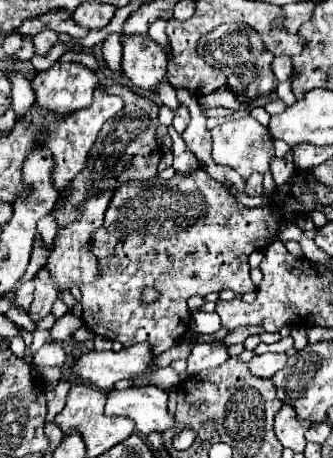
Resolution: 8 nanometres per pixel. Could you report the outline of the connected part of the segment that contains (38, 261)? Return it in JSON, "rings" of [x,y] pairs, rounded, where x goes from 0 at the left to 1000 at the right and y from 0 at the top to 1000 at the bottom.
{"rings":[[[111,511],[111,515],[105,515],[105,533],[99,533],[99,550],[93,550],[93,572],[87,572],[87,581],[81,581],[75,603],[69,603],[57,616],[81,616],[81,611],[93,611],[93,607],[105,603],[105,594],[111,594],[117,585],[135,581],[141,559],[147,559],[147,546],[135,541],[129,520]]]}

